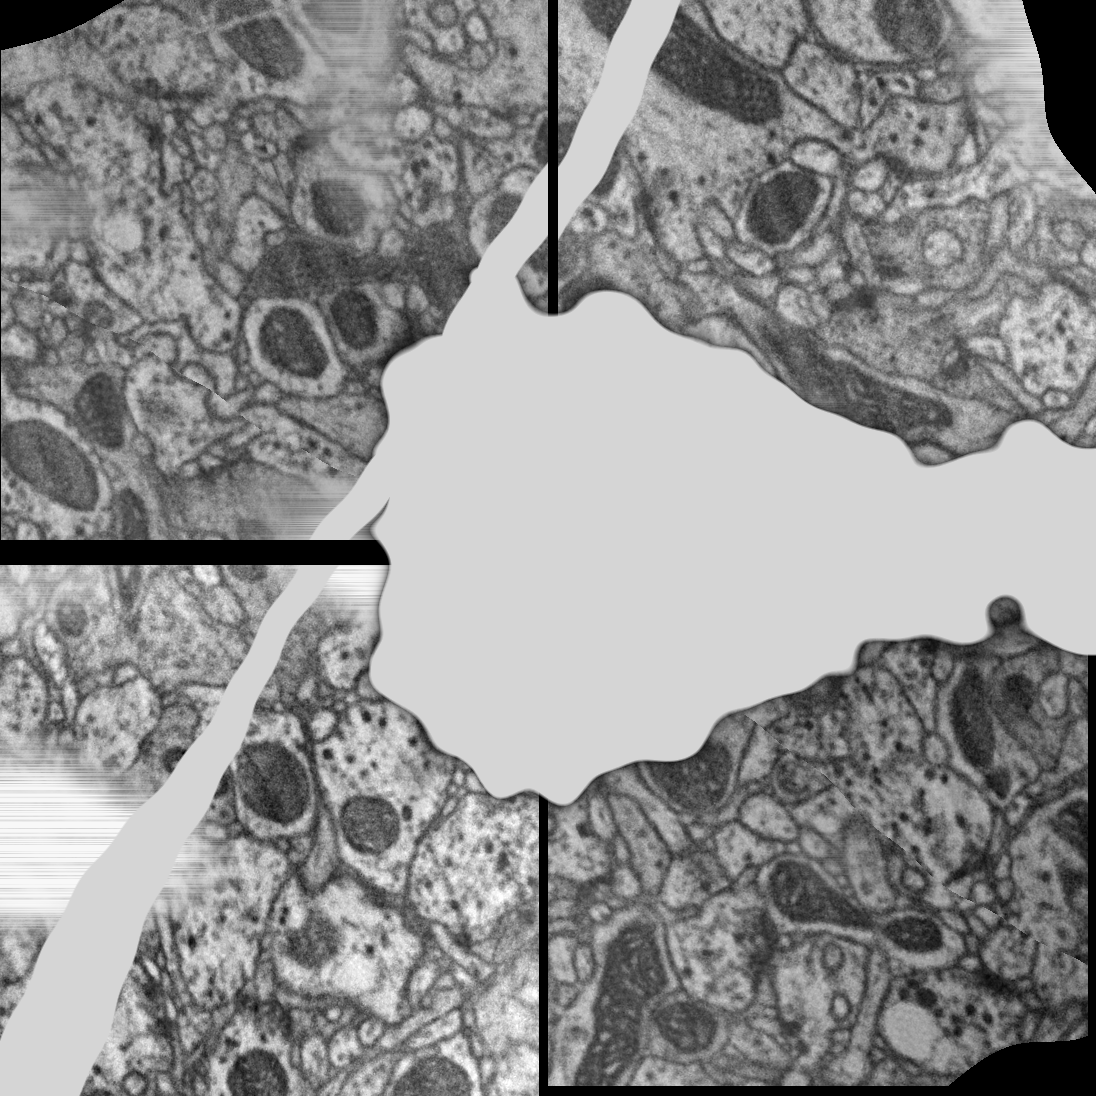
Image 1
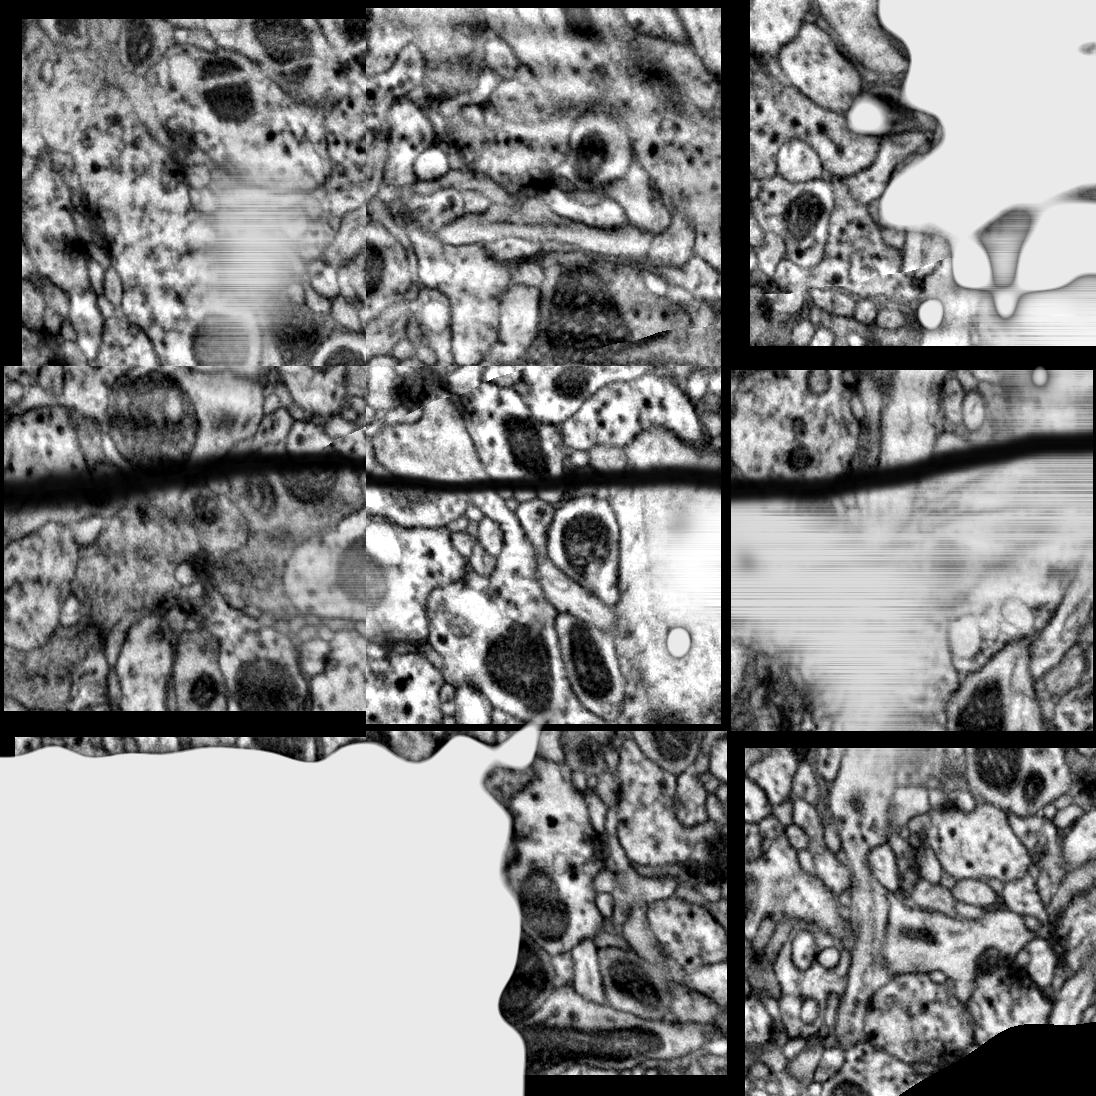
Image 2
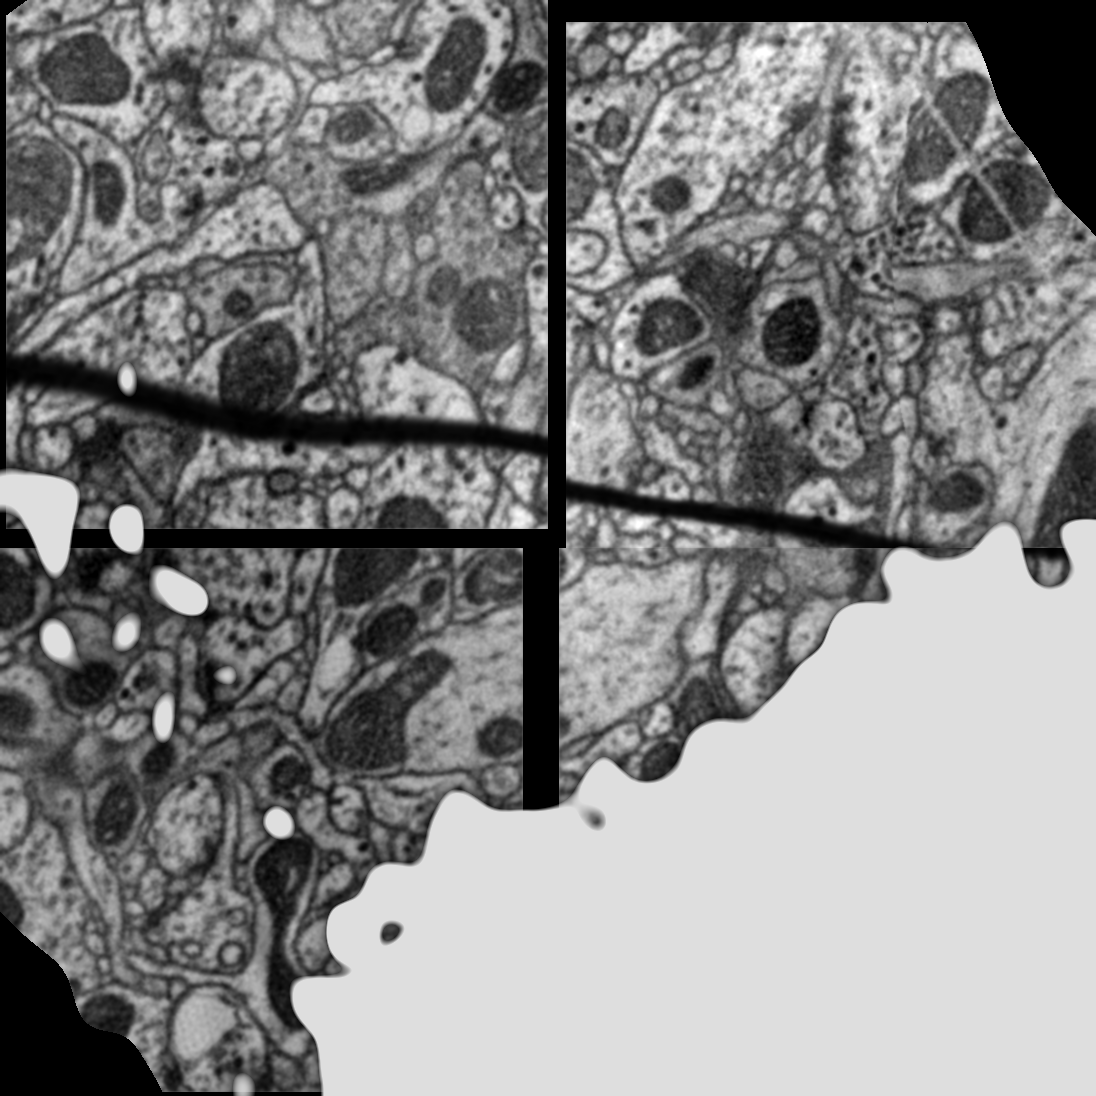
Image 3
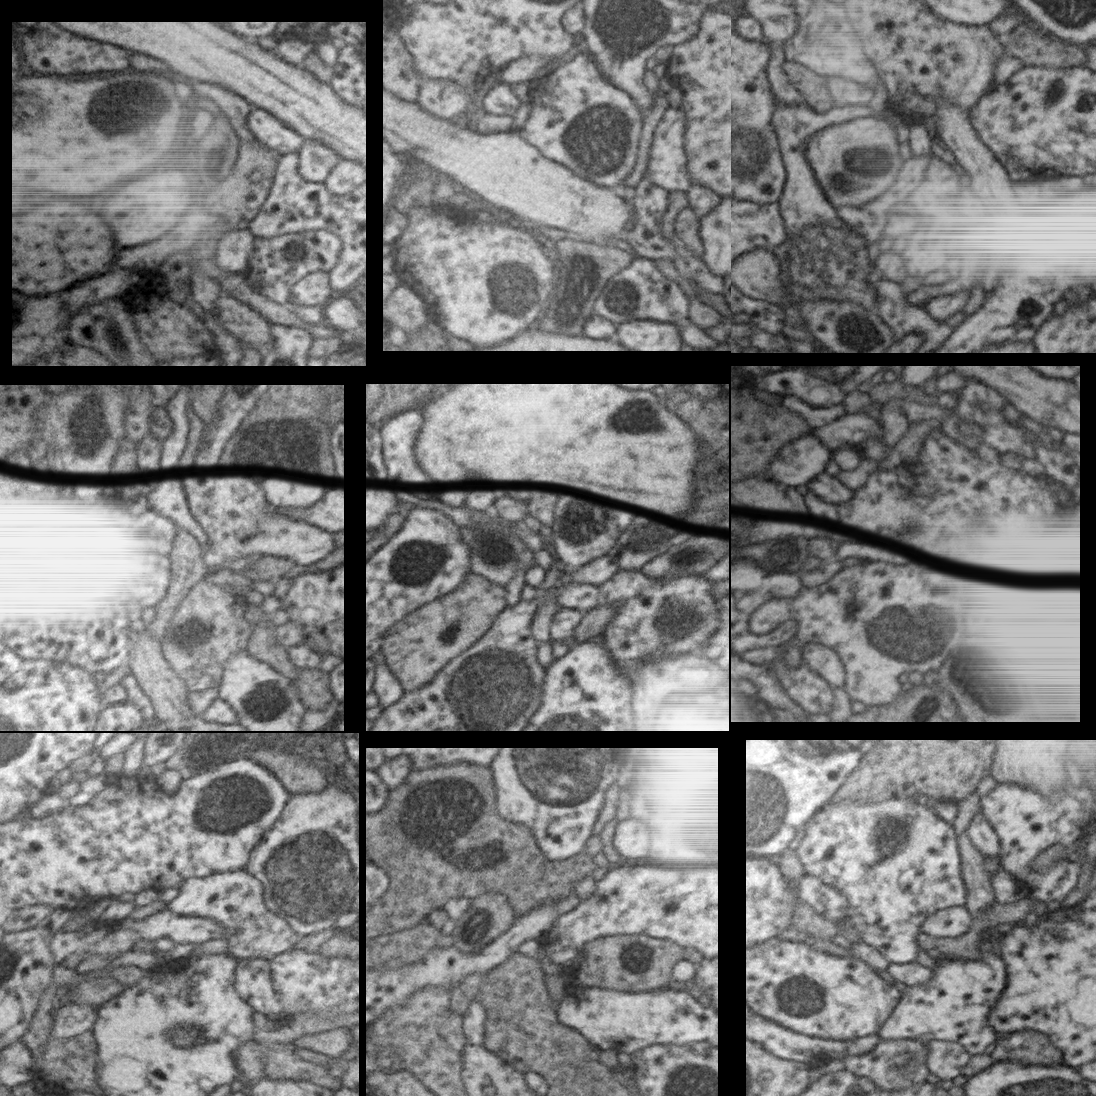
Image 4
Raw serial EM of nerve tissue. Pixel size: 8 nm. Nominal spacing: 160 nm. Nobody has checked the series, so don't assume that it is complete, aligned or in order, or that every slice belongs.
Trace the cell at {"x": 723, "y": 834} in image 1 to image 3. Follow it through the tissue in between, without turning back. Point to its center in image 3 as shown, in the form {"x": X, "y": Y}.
{"x": 310, "y": 811}

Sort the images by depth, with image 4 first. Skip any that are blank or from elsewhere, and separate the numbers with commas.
4, 2, 3, 1

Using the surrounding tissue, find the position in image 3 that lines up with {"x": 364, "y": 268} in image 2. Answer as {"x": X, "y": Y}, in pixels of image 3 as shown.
{"x": 787, "y": 309}

